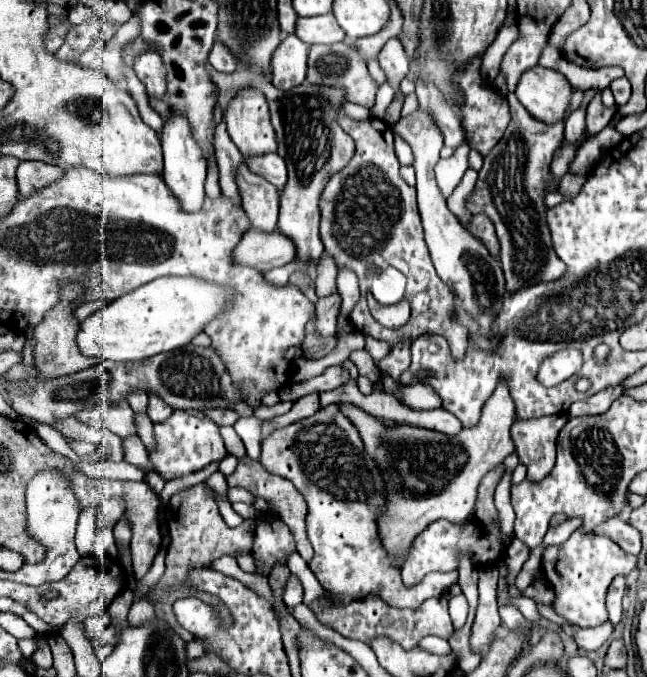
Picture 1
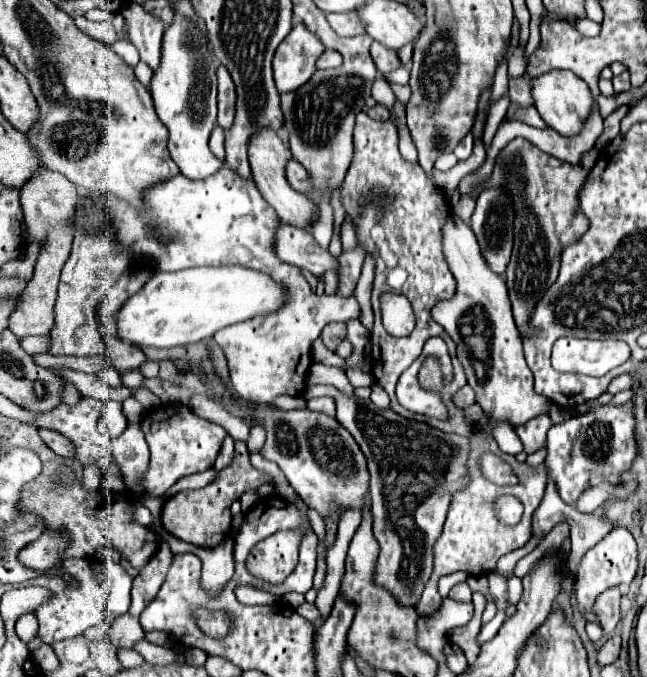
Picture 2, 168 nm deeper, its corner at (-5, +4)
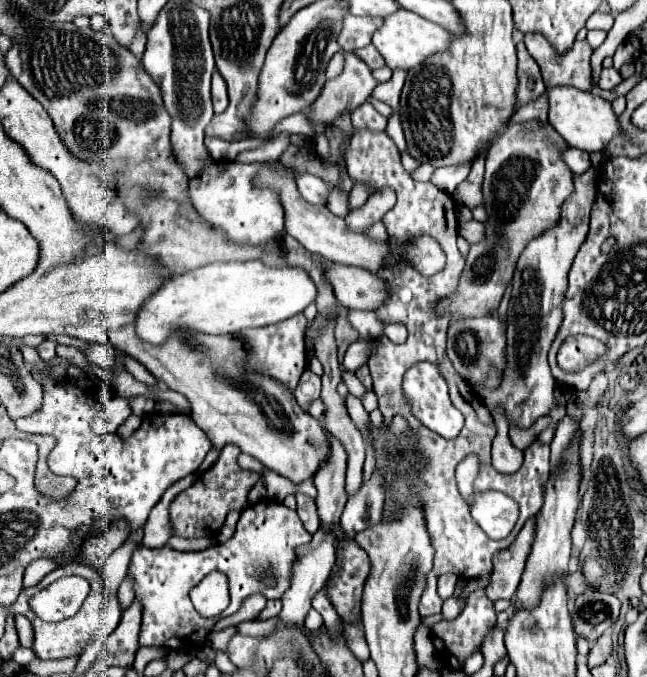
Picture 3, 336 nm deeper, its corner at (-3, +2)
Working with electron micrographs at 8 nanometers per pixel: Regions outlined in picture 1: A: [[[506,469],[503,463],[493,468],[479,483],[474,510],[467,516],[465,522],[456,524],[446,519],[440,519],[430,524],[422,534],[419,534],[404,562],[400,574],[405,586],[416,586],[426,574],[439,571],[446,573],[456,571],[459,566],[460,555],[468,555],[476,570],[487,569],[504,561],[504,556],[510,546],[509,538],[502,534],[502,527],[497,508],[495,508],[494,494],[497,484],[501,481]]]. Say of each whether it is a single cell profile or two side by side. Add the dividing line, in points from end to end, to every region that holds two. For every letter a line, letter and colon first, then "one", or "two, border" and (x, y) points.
A: one

